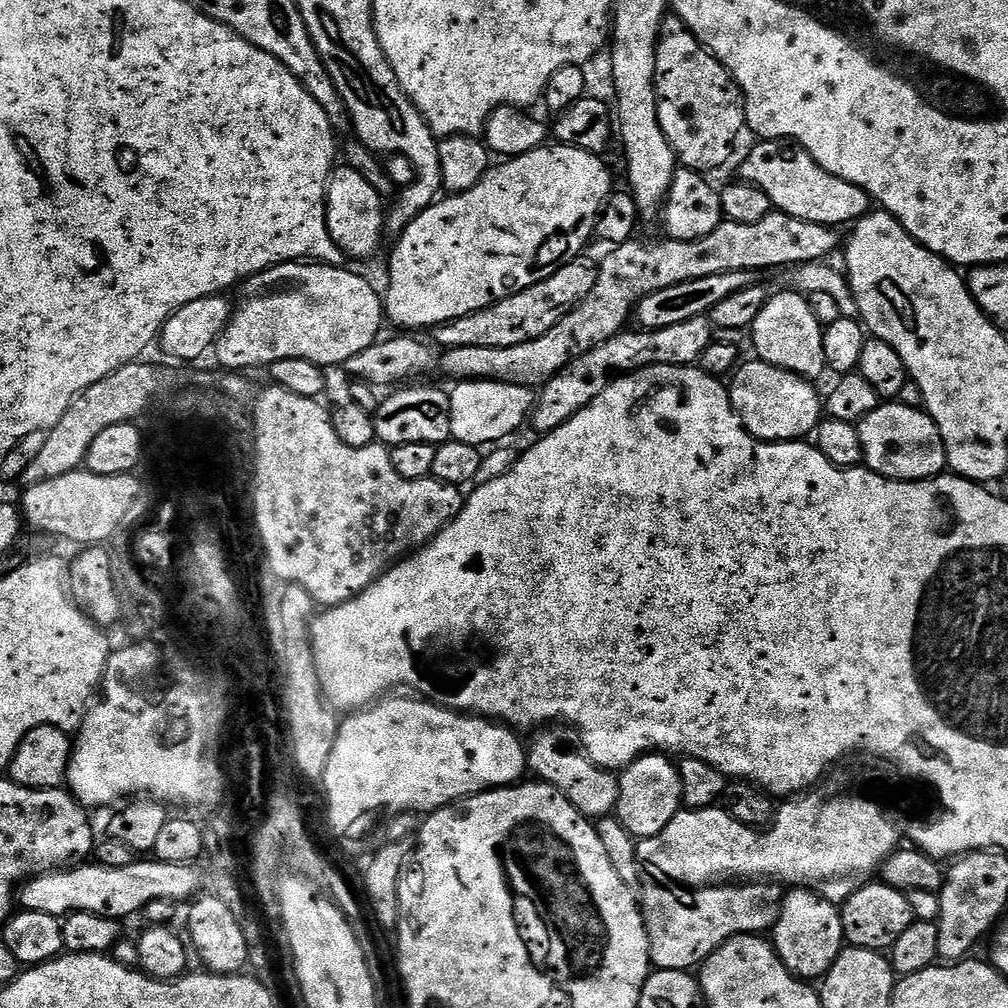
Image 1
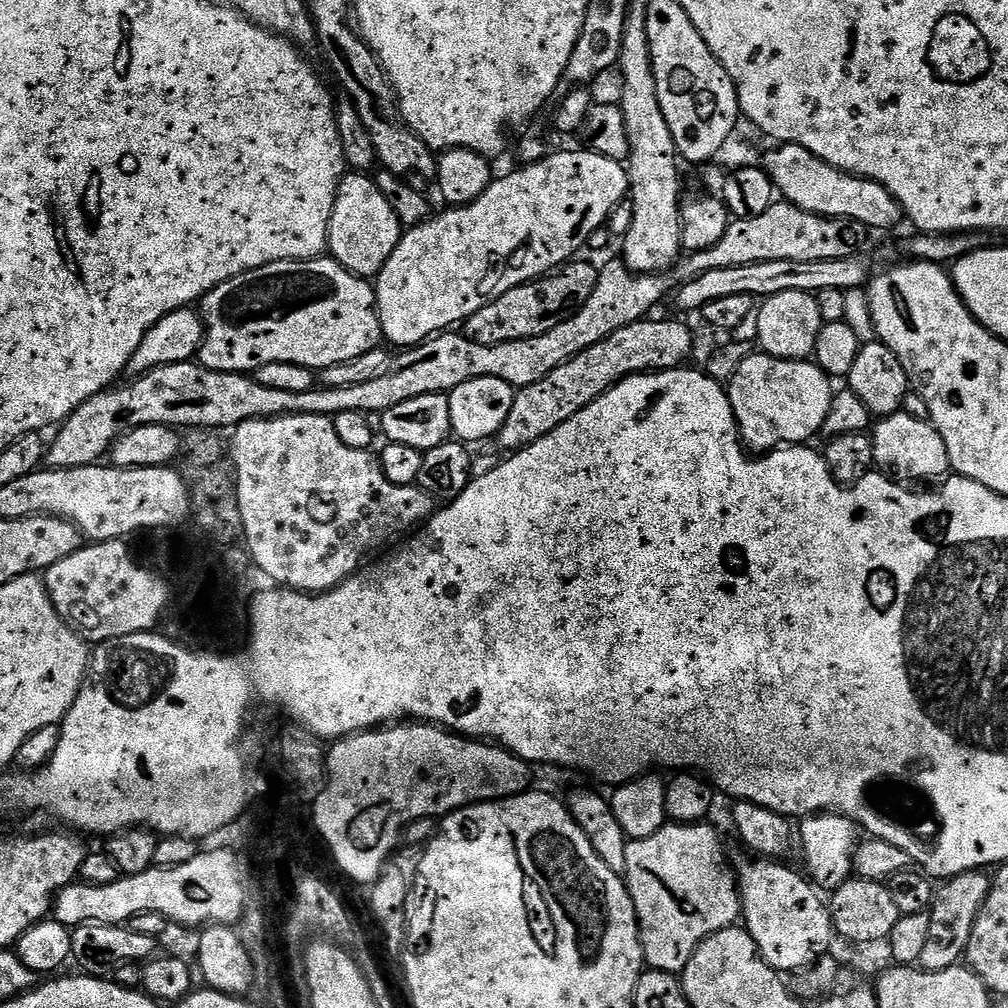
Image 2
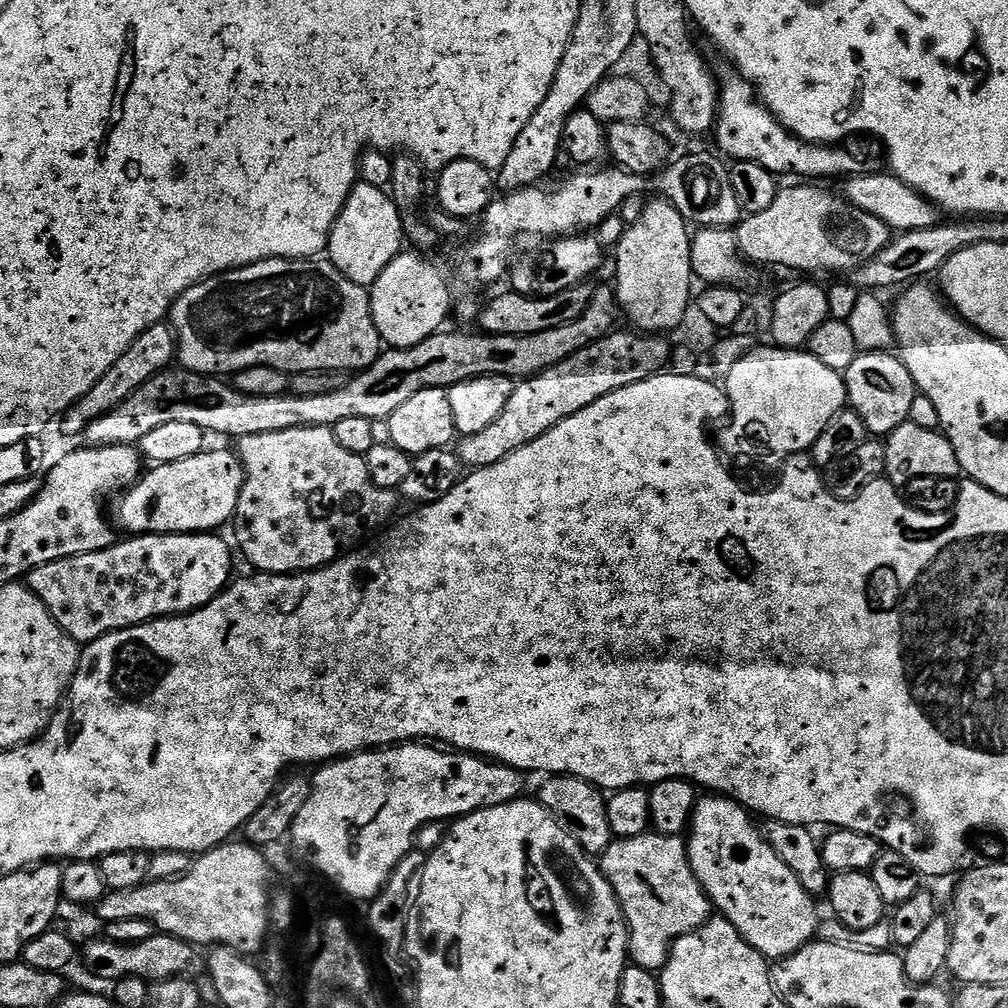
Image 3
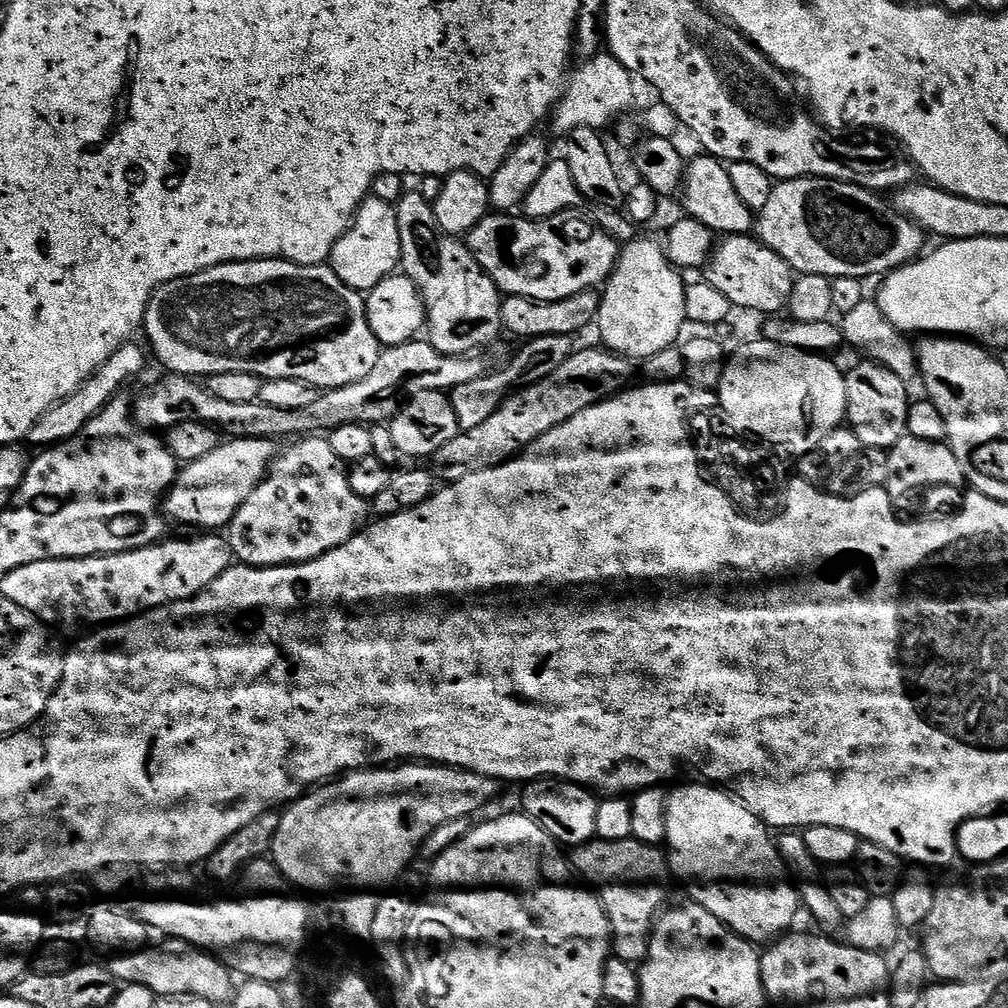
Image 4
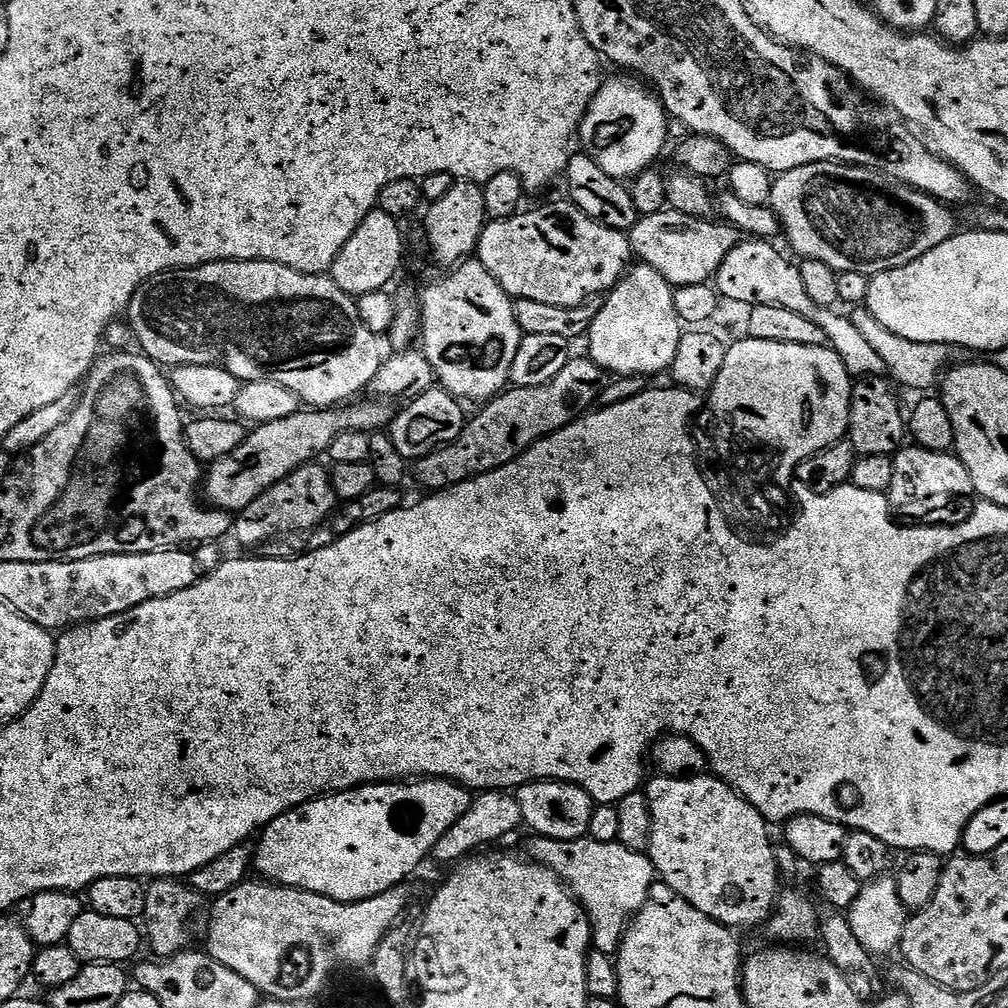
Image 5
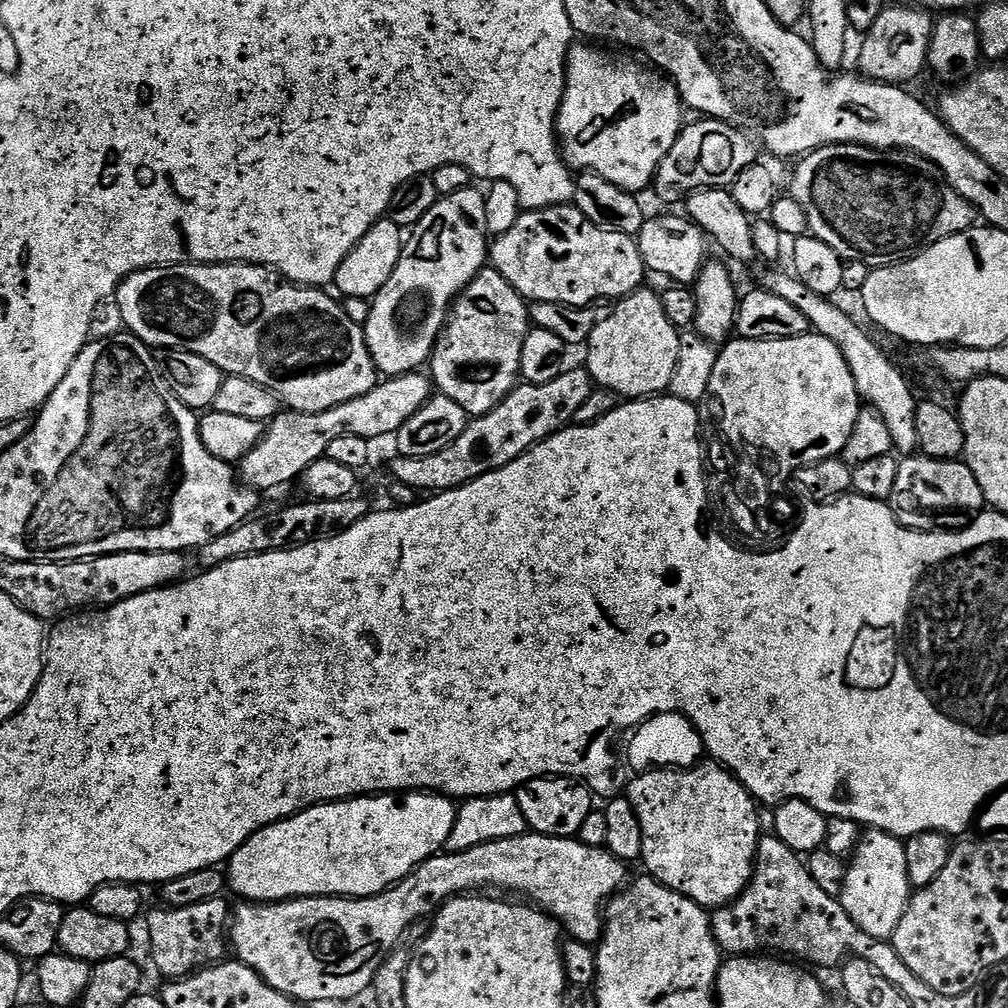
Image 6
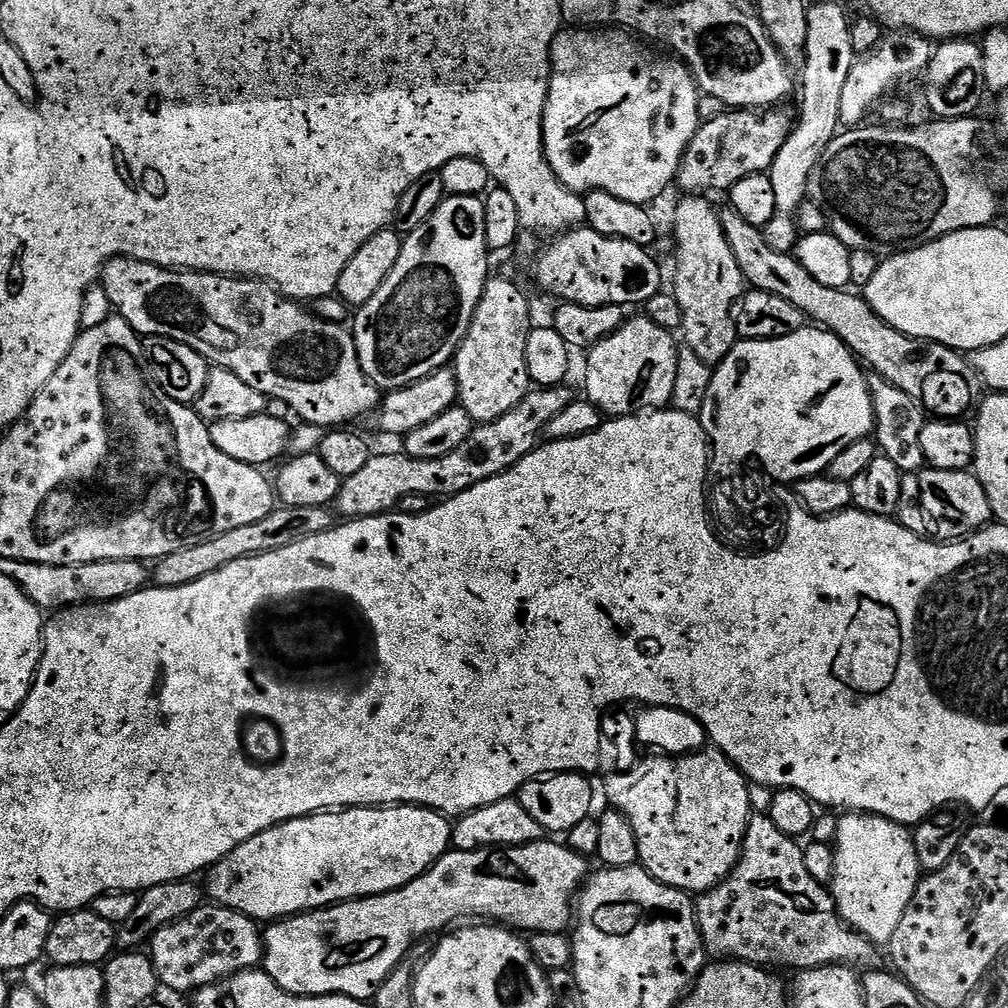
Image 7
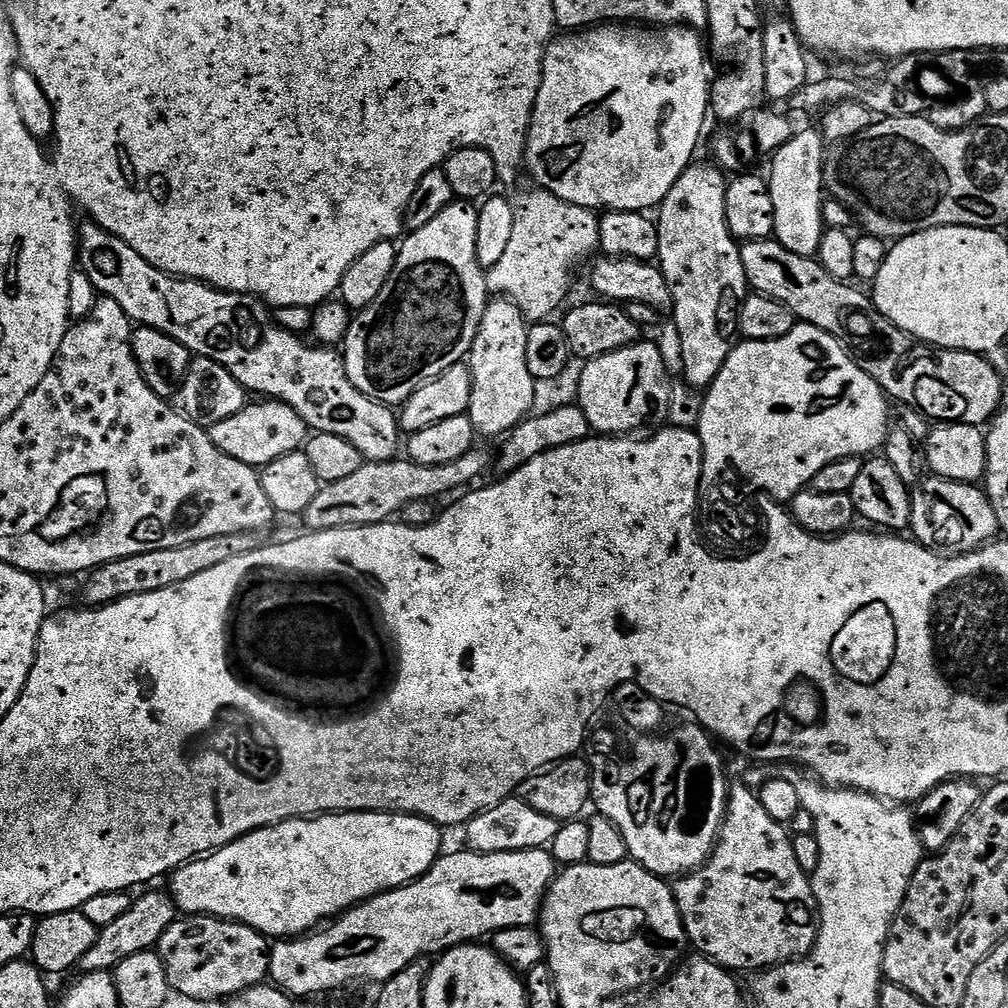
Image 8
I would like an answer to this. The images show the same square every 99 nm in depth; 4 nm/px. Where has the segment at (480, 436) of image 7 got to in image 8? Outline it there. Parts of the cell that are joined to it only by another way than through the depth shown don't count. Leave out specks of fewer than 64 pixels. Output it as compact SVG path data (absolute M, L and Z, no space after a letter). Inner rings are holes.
M473 446L466 454L462 454L462 458L458 458L458 462L446 462L446 466L422 466L407 458L386 462L367 461L355 474L350 474L339 482L323 485L318 498L314 498L310 506L306 506L302 520L314 532L391 521L410 502L435 501L436 496L444 496L447 492L459 493L475 485L475 480L487 470L488 464L490 468L494 460L493 453L480 447Z

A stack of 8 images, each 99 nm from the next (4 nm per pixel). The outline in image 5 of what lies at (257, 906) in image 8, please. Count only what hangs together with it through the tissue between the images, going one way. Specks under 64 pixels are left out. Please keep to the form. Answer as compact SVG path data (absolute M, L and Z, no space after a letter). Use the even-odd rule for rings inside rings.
M424 778L419 782L389 782L386 784L362 784L359 788L351 788L345 792L334 792L327 796L320 796L317 800L306 802L297 808L291 808L286 814L282 814L278 818L274 818L268 823L267 828L259 833L258 841L254 846L254 868L258 873L261 872L265 881L271 882L277 886L286 888L302 888L305 892L317 892L319 896L328 896L331 900L341 900L347 904L353 904L356 900L365 900L366 898L374 898L378 894L382 894L386 890L395 888L397 884L403 884L409 878L408 875L419 866L425 859L426 861L432 855L432 847L438 842L438 838L442 838L442 834L446 834L446 830L450 830L450 826L454 826L454 822L458 818L462 818L462 814L466 814L466 810L470 810L473 793L465 788L463 784L453 784L451 780L442 780L439 778Z

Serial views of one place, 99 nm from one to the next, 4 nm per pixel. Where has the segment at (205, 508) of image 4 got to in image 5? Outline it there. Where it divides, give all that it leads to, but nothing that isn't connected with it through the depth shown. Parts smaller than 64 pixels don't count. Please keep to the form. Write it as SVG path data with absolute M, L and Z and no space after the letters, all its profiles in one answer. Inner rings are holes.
M384 398L367 399L348 402L343 406L301 410L298 414L290 414L290 418L282 418L279 422L266 422L253 427L245 435L238 450L211 461L209 468L212 469L209 472L207 469L206 479L202 484L207 503L229 514L239 514L266 490L282 482L282 478L286 478L302 465L323 457L330 442L334 442L338 434L346 430L371 434L387 429L394 419L394 408L388 405L391 403Z

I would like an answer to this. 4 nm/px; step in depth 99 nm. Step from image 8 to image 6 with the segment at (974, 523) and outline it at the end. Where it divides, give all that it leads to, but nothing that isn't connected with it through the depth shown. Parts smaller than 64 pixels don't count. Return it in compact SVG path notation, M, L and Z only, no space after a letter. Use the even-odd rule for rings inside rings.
M912 454L900 460L898 479L894 481L894 494L890 507L901 522L916 522L919 516L931 512L972 512L976 514L985 507L982 486L969 470L963 459L939 460L923 454Z

